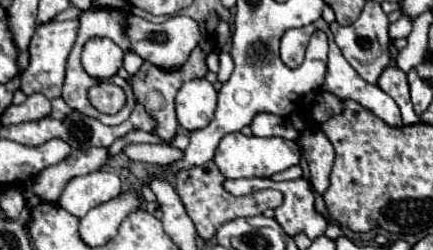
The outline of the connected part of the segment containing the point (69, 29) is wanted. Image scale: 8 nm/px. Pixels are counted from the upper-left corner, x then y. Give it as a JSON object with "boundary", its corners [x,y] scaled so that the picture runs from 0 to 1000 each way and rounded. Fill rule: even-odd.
{"boundary":[[[118,84],[104,100],[90,100],[81,116],[81,148],[67,180],[67,268],[48,292],[48,364],[58,380],[99,372],[109,396],[141,388],[141,348],[150,316],[150,252],[155,220],[173,172],[182,116],[182,84]]]}

